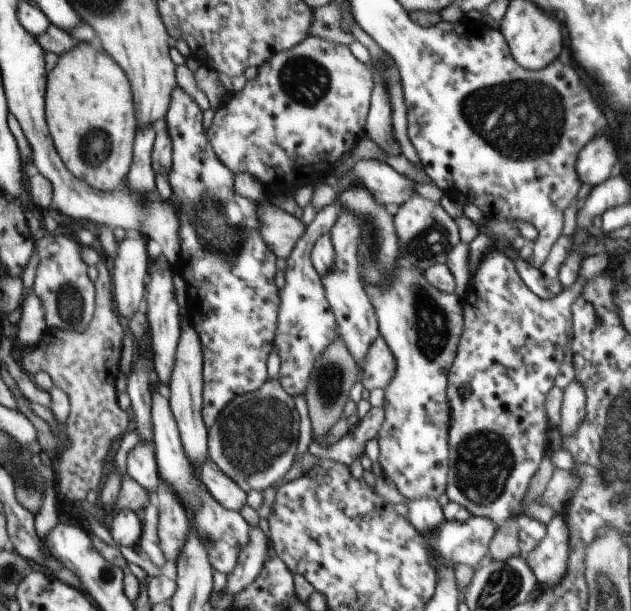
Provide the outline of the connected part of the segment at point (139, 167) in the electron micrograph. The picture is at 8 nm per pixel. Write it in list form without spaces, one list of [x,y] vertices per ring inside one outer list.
[[[145,125],[145,127],[141,127],[136,135],[136,144],[133,147],[132,168],[127,178],[129,191],[131,189],[137,191],[137,193],[156,191],[154,173],[150,167],[150,154],[157,125]]]

